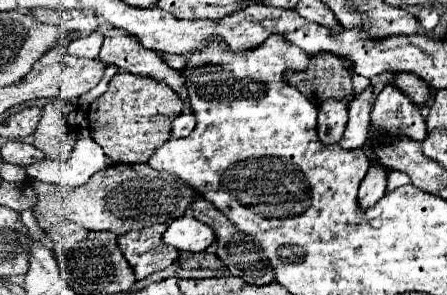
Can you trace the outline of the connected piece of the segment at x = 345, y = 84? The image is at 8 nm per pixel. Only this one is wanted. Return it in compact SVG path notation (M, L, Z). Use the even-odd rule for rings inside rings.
M318 54L302 72L286 70L286 82L298 88L316 108L330 98L352 98L352 74L338 56Z

